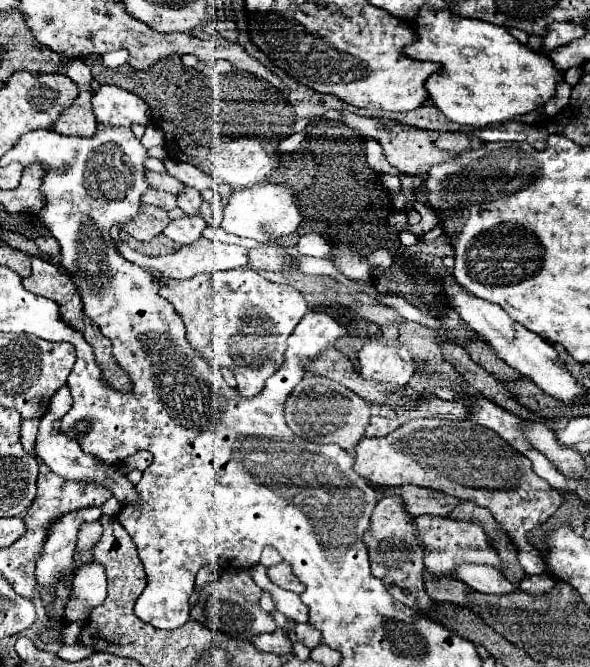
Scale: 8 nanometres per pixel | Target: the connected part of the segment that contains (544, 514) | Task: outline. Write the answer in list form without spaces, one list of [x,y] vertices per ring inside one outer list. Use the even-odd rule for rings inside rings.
[[[413,418],[381,438],[363,438],[355,448],[355,472],[369,478],[377,486],[427,486],[433,490],[443,490],[461,500],[471,500],[479,506],[485,506],[493,518],[501,524],[501,528],[509,534],[519,552],[519,564],[527,574],[543,574],[543,560],[539,558],[539,550],[527,542],[527,532],[537,524],[543,524],[561,504],[563,494],[549,486],[543,478],[533,472],[531,460],[519,454],[513,446],[507,446],[495,430],[487,430],[473,420],[449,420],[449,418]]]

